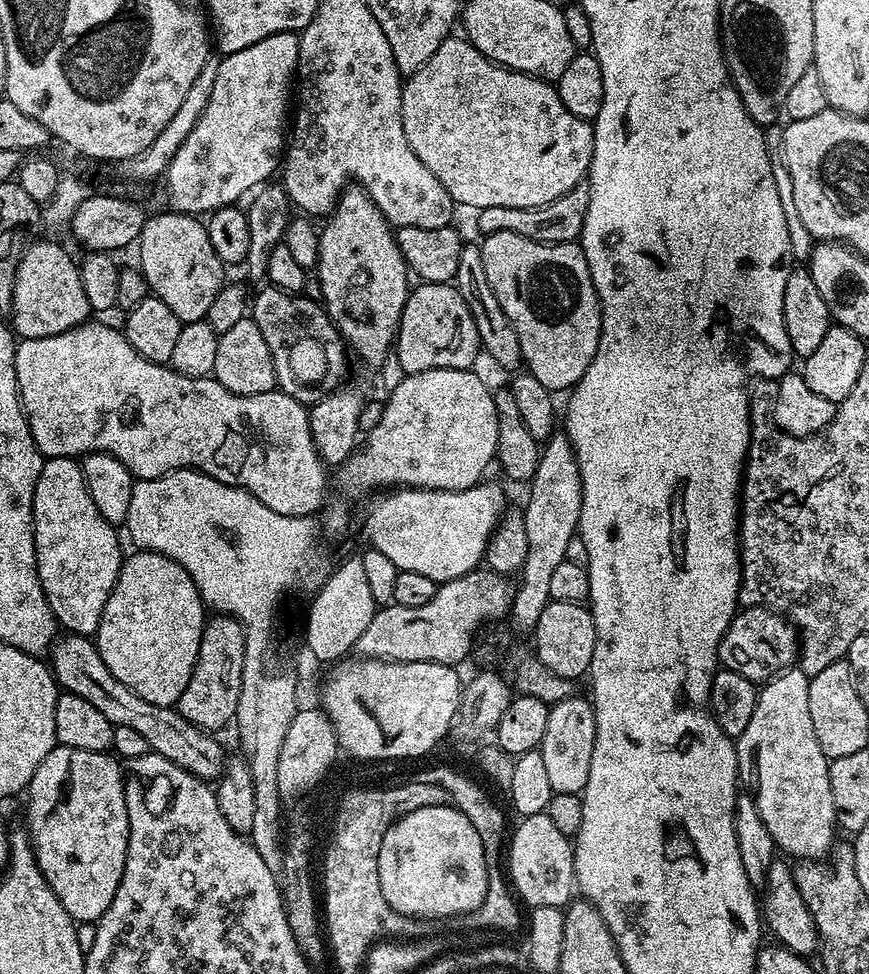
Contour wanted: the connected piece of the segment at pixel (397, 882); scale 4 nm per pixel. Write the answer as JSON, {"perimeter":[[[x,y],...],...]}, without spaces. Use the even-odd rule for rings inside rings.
{"perimeter":[[[446,803],[419,808],[390,825],[382,838],[382,850],[378,850],[378,877],[383,897],[398,914],[443,921],[450,916],[459,918],[482,906],[487,894],[488,866],[473,823],[466,814]]]}

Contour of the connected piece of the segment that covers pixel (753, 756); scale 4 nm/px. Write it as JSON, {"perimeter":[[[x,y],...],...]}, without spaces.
{"perimeter":[[[799,666],[775,673],[757,691],[750,722],[734,743],[739,779],[748,783],[747,791],[754,797],[777,849],[796,856],[792,858],[797,861],[820,862],[831,853],[838,825],[830,790],[830,762],[818,746],[810,718],[809,679]]]}

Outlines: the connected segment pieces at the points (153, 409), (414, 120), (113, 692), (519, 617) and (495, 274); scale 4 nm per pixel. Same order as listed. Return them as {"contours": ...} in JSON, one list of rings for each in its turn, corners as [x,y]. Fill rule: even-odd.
{"contours":[[[[82,323],[77,328],[71,328],[62,334],[54,334],[50,338],[20,340],[16,345],[16,357],[14,358],[16,388],[20,392],[20,404],[24,407],[24,416],[28,420],[30,434],[44,457],[83,458],[89,452],[105,452],[118,458],[118,462],[122,462],[122,466],[126,466],[126,470],[130,470],[136,480],[153,480],[159,476],[176,472],[180,468],[195,468],[198,472],[204,472],[208,476],[214,477],[218,482],[246,490],[251,496],[258,498],[258,502],[270,506],[270,510],[274,510],[274,514],[312,516],[323,506],[324,495],[328,492],[328,480],[330,484],[330,472],[314,446],[314,438],[310,434],[308,408],[294,399],[289,392],[273,390],[266,394],[239,396],[226,390],[226,386],[219,384],[212,376],[190,378],[186,374],[178,374],[167,364],[150,362],[146,358],[142,358],[142,354],[138,354],[134,350],[134,346],[130,346],[130,342],[124,337],[123,331],[119,327],[111,328],[108,324],[92,323]]],[[[449,38],[434,50],[434,55],[430,57],[430,62],[422,66],[414,75],[407,77],[403,81],[402,87],[402,126],[406,130],[406,142],[410,142],[410,150],[418,154],[422,166],[442,182],[442,186],[450,194],[450,198],[457,205],[465,204],[471,210],[479,210],[486,206],[514,206],[515,208],[537,208],[546,206],[554,202],[554,198],[562,198],[574,186],[578,186],[587,177],[588,167],[594,154],[594,134],[592,124],[589,121],[578,118],[562,106],[562,98],[558,98],[555,83],[539,80],[536,76],[531,76],[525,72],[516,72],[512,68],[503,68],[500,64],[488,60],[482,55],[467,38]]],[[[75,634],[61,635],[50,649],[51,656],[52,675],[63,691],[78,694],[78,698],[86,698],[86,702],[91,702],[113,726],[126,726],[142,734],[149,749],[157,752],[162,758],[174,762],[174,766],[182,766],[182,770],[194,774],[205,782],[215,781],[219,777],[224,769],[226,753],[223,746],[216,741],[217,737],[186,722],[175,707],[154,706],[138,698],[138,694],[130,690],[130,686],[118,682],[118,678],[110,674],[106,662],[102,662],[102,654],[98,654],[95,643],[89,637]]],[[[553,434],[543,441],[540,449],[540,461],[538,470],[534,470],[530,481],[532,489],[528,492],[528,505],[523,505],[522,511],[526,518],[526,562],[518,573],[518,583],[514,588],[512,598],[512,610],[510,621],[516,628],[535,629],[538,618],[542,618],[542,610],[550,600],[550,581],[554,570],[561,562],[566,560],[566,548],[572,537],[577,535],[580,527],[580,511],[582,510],[582,478],[580,477],[580,467],[576,461],[576,455],[572,449],[572,444],[567,436],[563,434]]],[[[499,232],[484,236],[479,246],[486,282],[518,334],[523,367],[553,394],[571,390],[586,374],[600,341],[600,299],[579,243],[543,244]]]]}

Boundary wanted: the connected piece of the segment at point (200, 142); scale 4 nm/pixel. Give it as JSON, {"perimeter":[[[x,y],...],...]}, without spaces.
{"perimeter":[[[279,32],[270,34],[270,38],[262,38],[262,42],[254,42],[254,46],[246,46],[246,50],[229,52],[220,60],[218,74],[214,74],[214,90],[210,90],[210,102],[206,102],[206,110],[198,118],[194,130],[186,134],[186,142],[178,146],[178,152],[170,162],[168,169],[164,171],[162,183],[164,183],[164,200],[169,209],[173,212],[186,212],[189,214],[211,214],[219,208],[226,208],[243,201],[253,190],[261,184],[273,179],[272,171],[279,169],[282,164],[282,153],[286,148],[286,125],[290,120],[290,97],[294,92],[294,77],[296,76],[296,63],[298,62],[298,46],[300,37],[295,32]]]}

